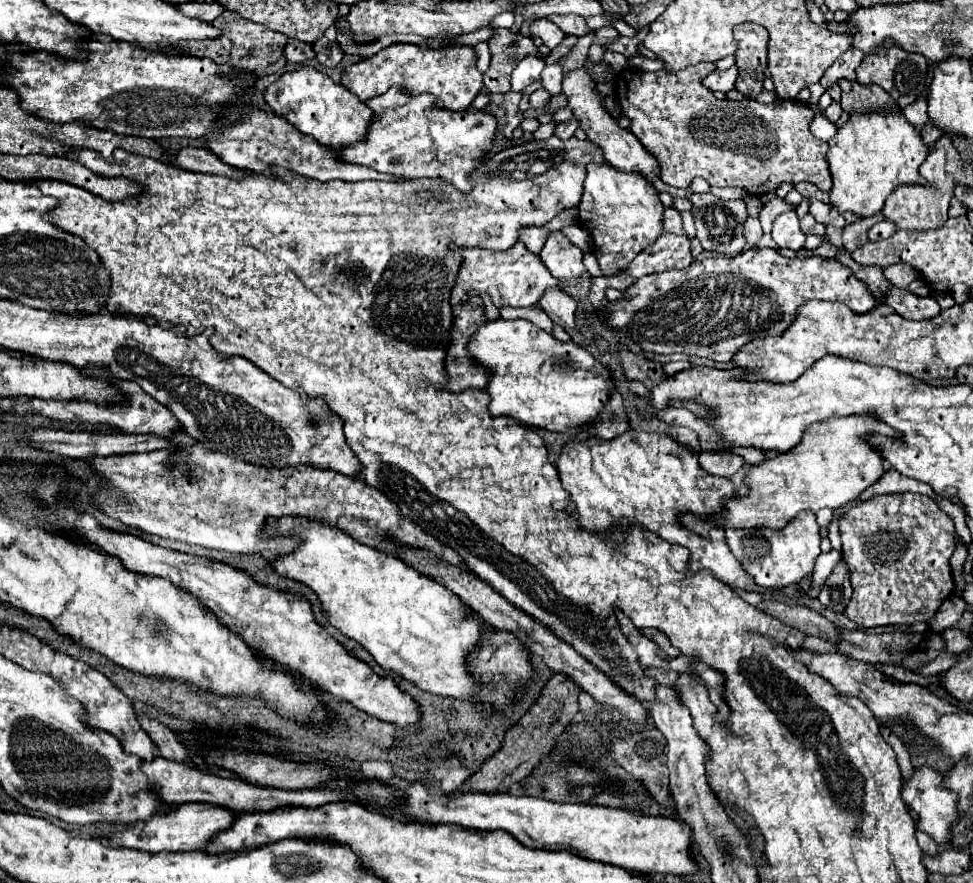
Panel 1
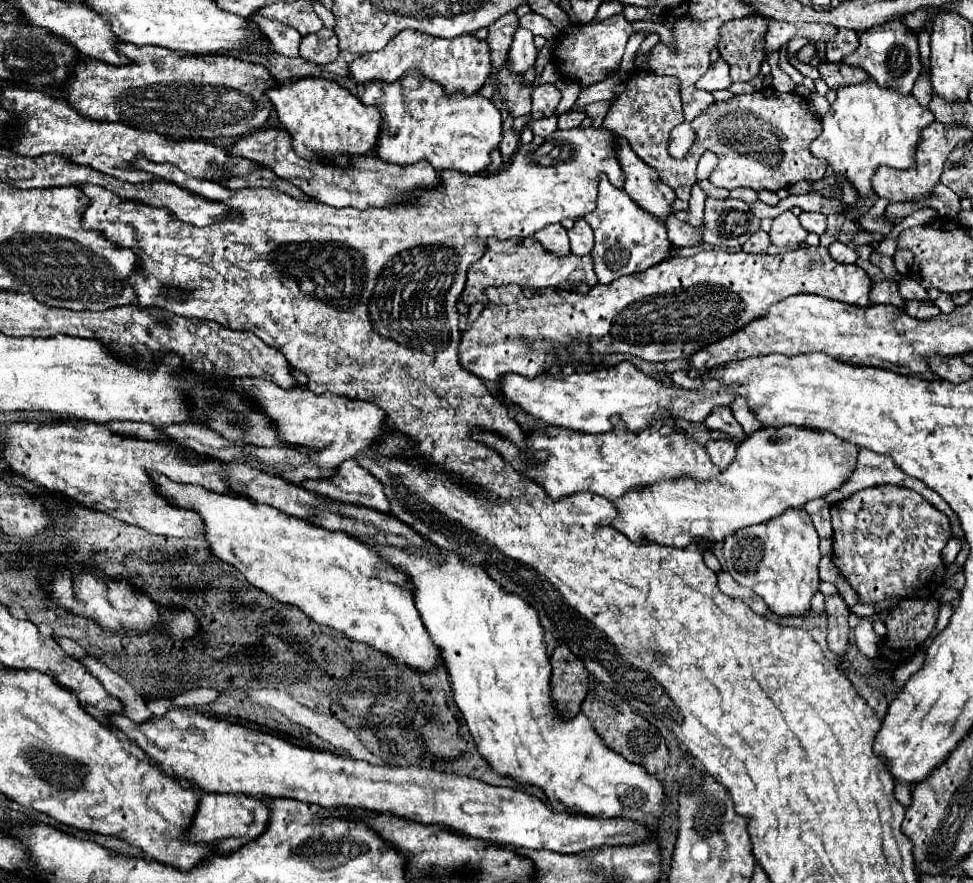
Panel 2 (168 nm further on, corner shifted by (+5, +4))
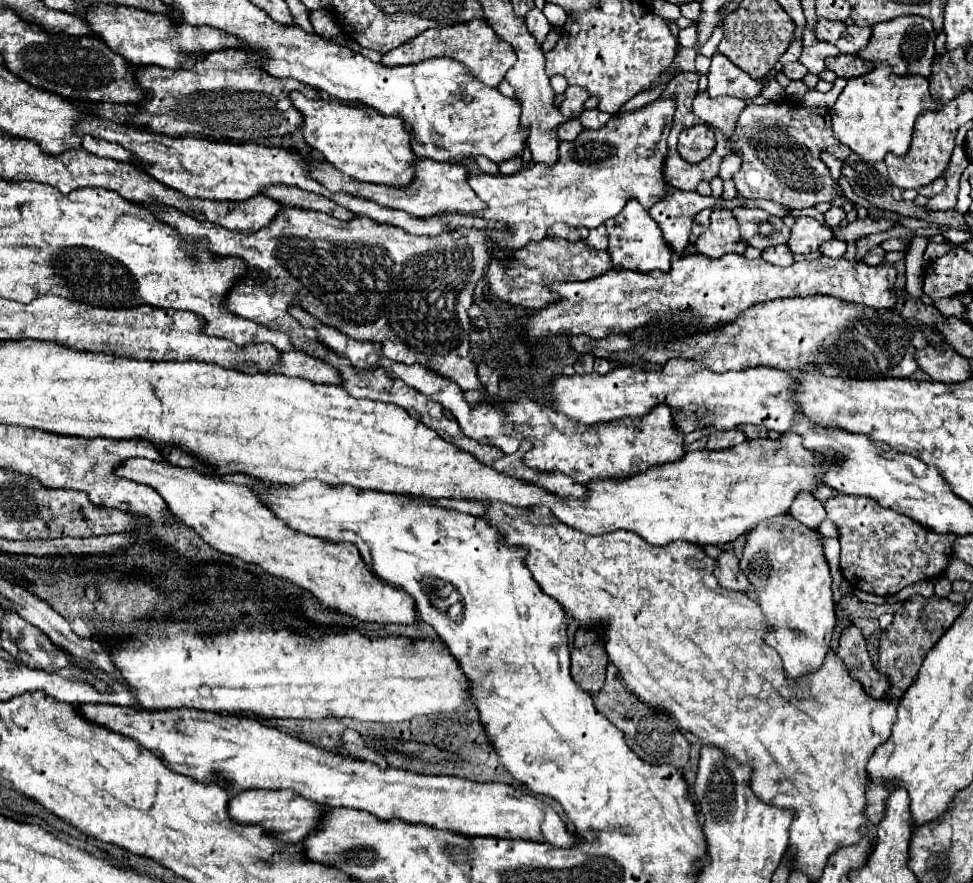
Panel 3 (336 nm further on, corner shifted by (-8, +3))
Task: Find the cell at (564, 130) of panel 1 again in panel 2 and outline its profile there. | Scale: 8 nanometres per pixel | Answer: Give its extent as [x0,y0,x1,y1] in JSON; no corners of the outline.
[559,109,587,129]

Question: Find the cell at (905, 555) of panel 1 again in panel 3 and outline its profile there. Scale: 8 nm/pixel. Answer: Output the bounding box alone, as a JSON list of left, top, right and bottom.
[824,496,954,596]

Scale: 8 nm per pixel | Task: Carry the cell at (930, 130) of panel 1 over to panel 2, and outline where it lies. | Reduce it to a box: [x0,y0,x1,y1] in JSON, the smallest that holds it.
[912,72,932,109]

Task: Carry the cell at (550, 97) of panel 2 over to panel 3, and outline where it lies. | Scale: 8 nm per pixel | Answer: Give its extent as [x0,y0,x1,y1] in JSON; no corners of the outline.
[558,86,590,118]

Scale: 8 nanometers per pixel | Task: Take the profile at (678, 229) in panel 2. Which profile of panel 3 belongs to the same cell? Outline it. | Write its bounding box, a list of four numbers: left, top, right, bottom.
[694,210,746,258]

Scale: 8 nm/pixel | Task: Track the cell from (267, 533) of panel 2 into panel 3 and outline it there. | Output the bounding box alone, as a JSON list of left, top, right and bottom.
[116,458,420,628]

